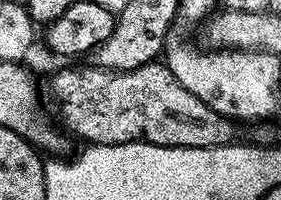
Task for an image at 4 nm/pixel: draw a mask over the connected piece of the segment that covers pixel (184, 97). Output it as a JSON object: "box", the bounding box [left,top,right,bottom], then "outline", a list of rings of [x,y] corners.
{"box":[53,60,234,146],"outline":[[[154,60],[146,66],[124,72],[105,70],[96,64],[88,65],[61,70],[53,78],[53,98],[61,113],[60,125],[70,135],[73,133],[75,137],[82,138],[82,143],[94,146],[114,146],[128,142],[150,142],[165,146],[228,146],[234,141],[234,123],[203,104],[199,96],[191,96],[191,92],[187,92],[187,88],[175,80],[164,61]]]}

